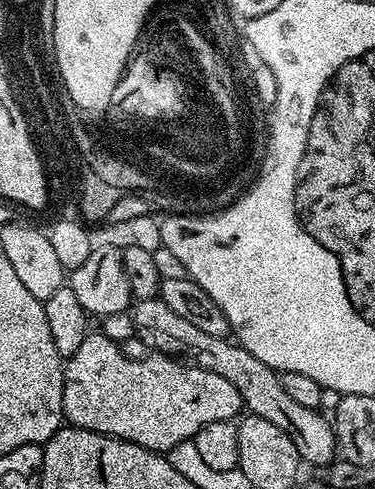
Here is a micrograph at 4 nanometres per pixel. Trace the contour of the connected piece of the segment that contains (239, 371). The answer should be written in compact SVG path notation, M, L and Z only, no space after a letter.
M158 297L135 300L130 308L130 316L133 324L144 323L144 327L152 327L152 331L164 331L164 335L176 335L180 343L188 343L188 347L192 347L192 351L200 355L200 363L204 363L202 369L210 373L218 373L218 377L226 377L226 381L230 381L230 385L238 389L244 407L251 414L266 417L266 421L278 425L278 429L282 429L282 433L286 433L290 441L294 441L305 464L331 463L337 458L336 432L329 416L321 413L317 408L298 405L298 401L286 397L280 384L279 374L273 371L270 365L258 361L254 353L250 353L231 338L210 337L210 333L205 333L195 325L190 325L190 321L178 317L178 313L174 313L174 309L170 309L170 305L166 305L166 301Z

